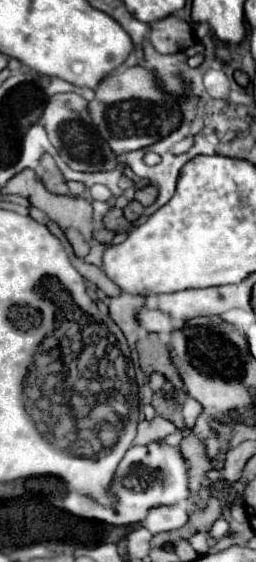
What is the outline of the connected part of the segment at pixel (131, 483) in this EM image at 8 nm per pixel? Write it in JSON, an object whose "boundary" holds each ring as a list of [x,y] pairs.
{"boundary":[[[164,440],[150,442],[146,446],[132,446],[124,460],[120,462],[114,478],[114,494],[118,496],[118,504],[110,510],[100,506],[96,500],[88,496],[80,496],[76,492],[66,494],[64,508],[80,518],[94,518],[112,526],[128,526],[138,524],[146,518],[146,514],[154,506],[174,506],[190,496],[188,488],[188,464],[178,448],[168,446]]]}

